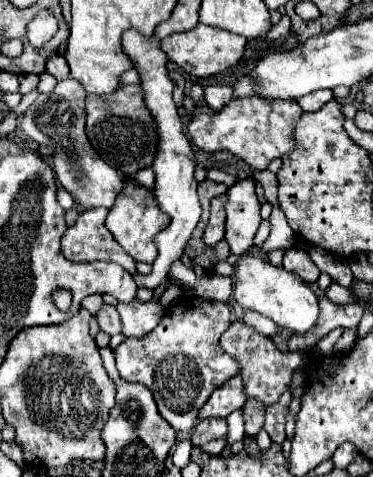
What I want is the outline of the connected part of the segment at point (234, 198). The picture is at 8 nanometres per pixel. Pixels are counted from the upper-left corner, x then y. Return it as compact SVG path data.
M252 178L236 180L228 192L226 202L226 242L236 256L252 248L254 234L260 226L260 202Z

